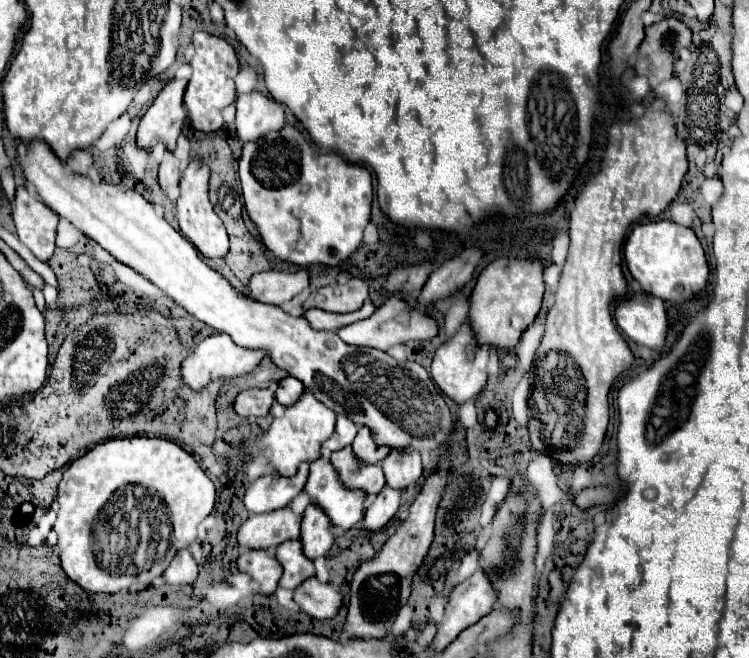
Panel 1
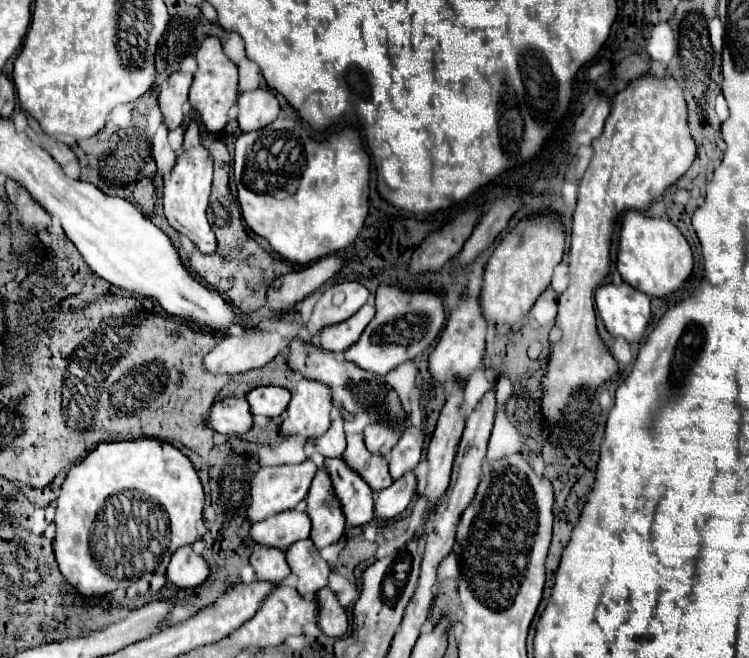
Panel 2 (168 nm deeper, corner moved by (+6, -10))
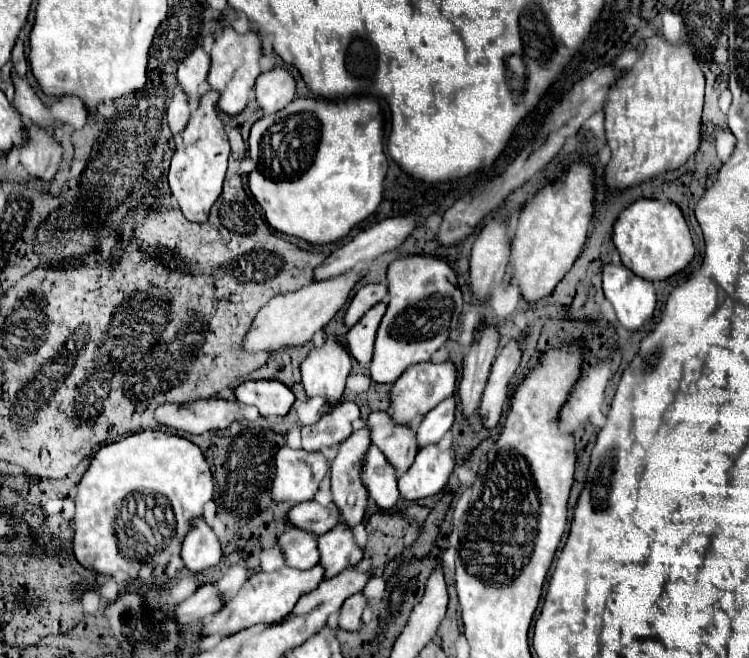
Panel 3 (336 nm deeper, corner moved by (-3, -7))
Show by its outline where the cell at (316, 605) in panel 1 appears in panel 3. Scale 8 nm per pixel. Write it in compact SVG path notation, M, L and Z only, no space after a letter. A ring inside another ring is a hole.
M359 592L359 594L353 594L351 598L347 598L347 602L343 604L341 608L341 614L339 614L339 628L343 630L349 630L349 632L355 632L359 630L359 624L361 624L361 614L365 610L365 596Z

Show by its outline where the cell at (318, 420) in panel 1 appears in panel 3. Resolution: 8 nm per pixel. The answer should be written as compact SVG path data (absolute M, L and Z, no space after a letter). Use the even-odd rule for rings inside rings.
M327 336L327 340L319 348L313 348L301 364L307 396L323 396L329 404L339 402L349 372L351 354L335 340L335 336Z

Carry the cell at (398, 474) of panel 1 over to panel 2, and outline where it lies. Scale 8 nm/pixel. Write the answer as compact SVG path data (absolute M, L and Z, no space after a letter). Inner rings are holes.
M408 427L388 457L390 477L398 481L404 473L414 471L420 461L420 453L422 453L422 431L416 427Z

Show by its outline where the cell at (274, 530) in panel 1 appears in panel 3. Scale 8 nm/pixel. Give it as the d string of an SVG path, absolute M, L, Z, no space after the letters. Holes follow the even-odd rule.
M315 500L301 502L291 508L289 524L299 526L303 530L311 530L311 534L321 536L339 524L339 508L335 504L321 506Z

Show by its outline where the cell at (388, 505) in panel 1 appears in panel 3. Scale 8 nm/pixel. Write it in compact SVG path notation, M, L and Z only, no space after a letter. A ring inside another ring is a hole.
M437 444L419 450L411 468L399 476L399 492L405 500L419 500L439 494L455 466L451 450L439 450Z

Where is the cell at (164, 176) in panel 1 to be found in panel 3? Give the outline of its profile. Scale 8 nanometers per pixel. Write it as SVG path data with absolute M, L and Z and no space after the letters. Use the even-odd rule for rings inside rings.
M178 90L175 96L171 98L171 104L167 108L167 122L172 134L181 134L187 116L189 116L189 98L183 90Z

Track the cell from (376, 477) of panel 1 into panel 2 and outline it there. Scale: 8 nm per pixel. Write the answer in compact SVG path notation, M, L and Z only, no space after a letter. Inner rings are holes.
M362 433L348 435L346 441L348 441L348 447L346 447L342 459L346 461L346 465L350 469L354 469L370 485L370 489L374 493L378 493L384 487L390 487L394 483L392 477L390 477L390 473L388 473L386 459L384 457L378 457L378 455L372 455L364 447Z

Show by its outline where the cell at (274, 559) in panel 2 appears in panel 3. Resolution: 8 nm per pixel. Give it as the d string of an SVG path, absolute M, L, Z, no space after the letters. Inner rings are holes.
M289 528L281 538L279 546L285 552L287 566L307 570L319 562L319 548L317 548L317 536L301 530L301 528Z

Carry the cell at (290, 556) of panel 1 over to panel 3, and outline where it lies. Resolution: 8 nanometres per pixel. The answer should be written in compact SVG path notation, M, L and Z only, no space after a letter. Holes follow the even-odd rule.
M337 524L333 530L319 536L319 552L319 562L327 570L327 578L339 574L347 566L359 564L363 558L363 548L355 542L353 528L345 524Z

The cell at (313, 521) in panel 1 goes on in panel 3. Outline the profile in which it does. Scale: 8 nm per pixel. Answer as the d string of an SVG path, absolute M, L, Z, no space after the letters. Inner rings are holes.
M363 426L361 430L355 430L345 442L341 442L339 446L339 452L335 456L335 460L331 462L331 492L333 492L333 500L341 512L341 520L349 526L355 526L363 520L363 512L365 512L365 506L367 506L367 500L369 500L369 494L367 494L367 488L363 486L361 482L361 466L365 462L365 454L371 446L371 434L369 434L369 428Z

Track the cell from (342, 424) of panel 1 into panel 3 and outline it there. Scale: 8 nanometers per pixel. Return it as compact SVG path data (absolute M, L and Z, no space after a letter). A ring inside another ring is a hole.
M339 402L313 426L303 426L303 448L319 450L323 446L337 446L353 432L353 422L359 420L355 402Z

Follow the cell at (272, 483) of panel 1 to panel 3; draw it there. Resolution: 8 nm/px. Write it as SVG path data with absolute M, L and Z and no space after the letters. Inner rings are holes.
M283 446L277 452L277 476L273 482L273 498L277 502L313 500L321 480L327 474L327 460L321 452L293 450Z

